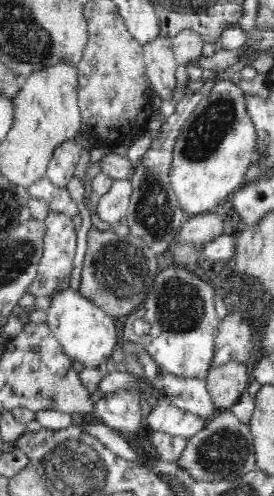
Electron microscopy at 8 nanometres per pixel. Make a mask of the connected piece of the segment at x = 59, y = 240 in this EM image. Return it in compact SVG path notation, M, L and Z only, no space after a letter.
M49 210L44 220L44 244L40 257L35 281L31 283L28 291L35 296L50 295L55 292L59 283L67 279L75 269L75 257L77 257L77 225L73 221L73 215L69 212Z

